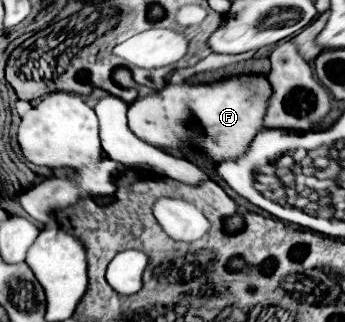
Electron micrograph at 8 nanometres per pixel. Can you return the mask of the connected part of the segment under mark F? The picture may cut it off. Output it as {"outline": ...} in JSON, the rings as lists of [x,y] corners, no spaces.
{"outline":[[[260,79],[252,89],[244,89],[238,83],[228,83],[224,87],[168,83],[162,91],[152,93],[144,99],[136,99],[128,109],[128,123],[138,139],[154,147],[180,151],[190,139],[186,123],[190,119],[196,119],[196,123],[206,133],[198,139],[198,147],[204,151],[208,161],[220,163],[228,157],[238,157],[248,147],[248,141],[252,141],[252,137],[260,131],[260,121],[266,113],[270,95],[272,87],[266,79]]]}

